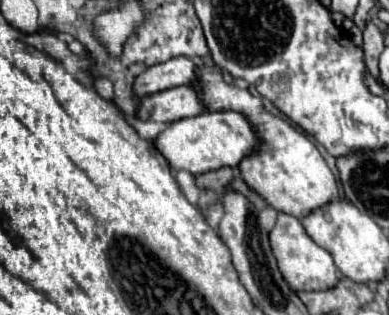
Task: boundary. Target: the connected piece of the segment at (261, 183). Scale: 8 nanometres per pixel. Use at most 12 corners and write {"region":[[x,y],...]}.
{"region":[[197,67],[207,111],[241,111],[261,147],[239,163],[273,209],[301,219],[337,199],[317,147],[247,87]]}

